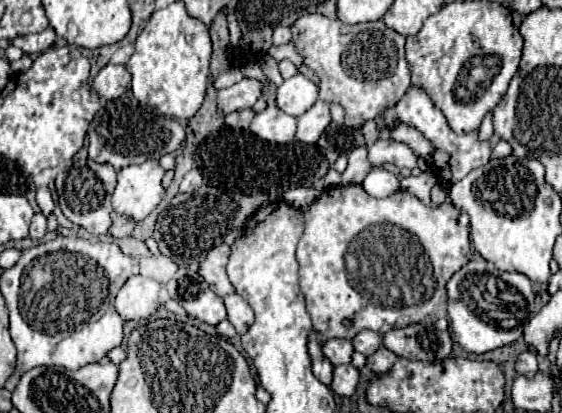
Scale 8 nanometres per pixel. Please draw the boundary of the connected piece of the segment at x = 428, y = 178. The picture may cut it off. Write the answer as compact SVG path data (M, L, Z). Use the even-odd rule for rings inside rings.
M425 171L425 173L419 175L419 177L399 175L399 181L401 181L401 189L403 189L403 191L409 191L411 195L415 195L421 203L425 203L425 205L429 205L429 207L435 205L435 203L431 201L429 193L431 193L433 185L437 183L437 177L435 177L431 171Z

